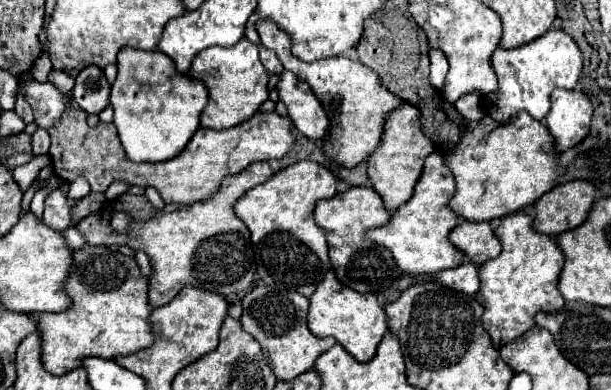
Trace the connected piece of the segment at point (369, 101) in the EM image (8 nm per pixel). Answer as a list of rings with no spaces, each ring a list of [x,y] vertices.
[[[259,19],[257,33],[261,37],[261,43],[267,49],[277,53],[285,69],[293,71],[299,79],[303,79],[313,89],[323,109],[327,111],[331,119],[331,131],[329,131],[331,135],[325,141],[325,153],[345,167],[355,167],[363,163],[381,145],[385,119],[403,101],[391,91],[387,91],[385,87],[381,87],[381,79],[377,77],[377,71],[365,67],[365,63],[361,61],[347,59],[347,57],[325,57],[315,63],[305,63],[297,59],[291,53],[291,35],[285,29],[281,29],[273,19]]]

